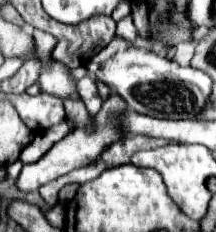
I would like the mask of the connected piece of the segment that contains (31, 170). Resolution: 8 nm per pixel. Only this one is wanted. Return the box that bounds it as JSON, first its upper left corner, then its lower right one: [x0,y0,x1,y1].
[17,92,125,192]

